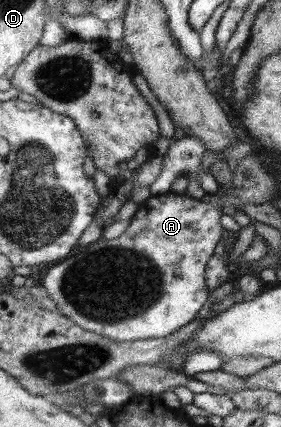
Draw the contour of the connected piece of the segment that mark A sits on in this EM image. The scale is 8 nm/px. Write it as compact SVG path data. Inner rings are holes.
M169 191L150 196L140 204L122 235L111 240L102 236L71 258L55 263L45 274L42 286L61 314L84 330L117 342L165 338L189 325L209 298L205 268L222 238L222 214L219 204L205 203L182 193Z

